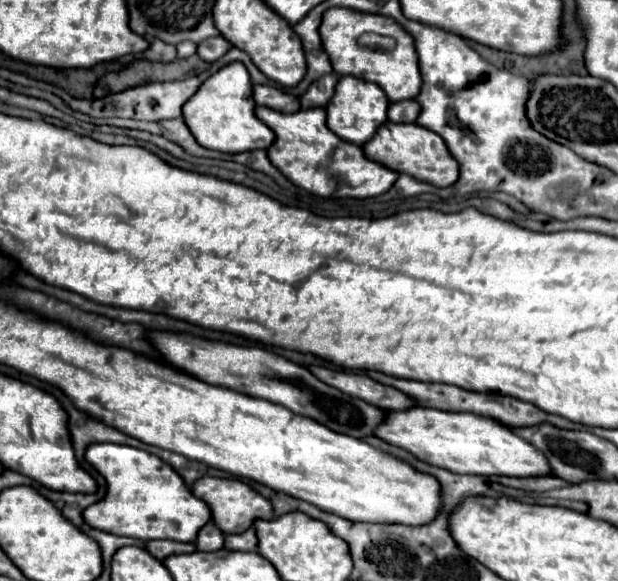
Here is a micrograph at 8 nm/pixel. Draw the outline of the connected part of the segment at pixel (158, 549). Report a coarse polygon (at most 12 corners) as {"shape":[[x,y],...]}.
{"shape":[[149,541],[147,551],[165,561],[177,553],[195,553],[195,543]]}

